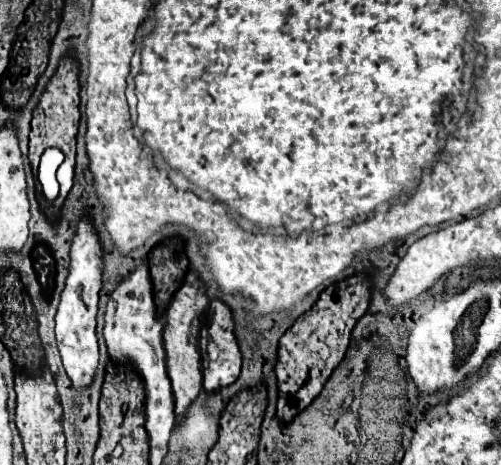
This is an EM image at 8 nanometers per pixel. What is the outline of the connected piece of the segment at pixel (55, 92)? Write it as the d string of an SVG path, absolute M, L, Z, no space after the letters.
M66 57L56 75L50 79L50 83L46 85L46 91L42 93L42 99L34 111L32 117L32 131L30 131L30 151L28 151L28 159L30 159L30 167L32 173L36 177L38 173L38 163L42 153L48 147L56 147L60 149L66 159L62 163L62 177L60 177L60 197L56 201L54 207L60 207L64 197L68 195L70 187L72 187L72 177L74 177L74 157L76 157L76 133L78 133L78 121L80 121L80 111L78 111L78 63L72 57Z

